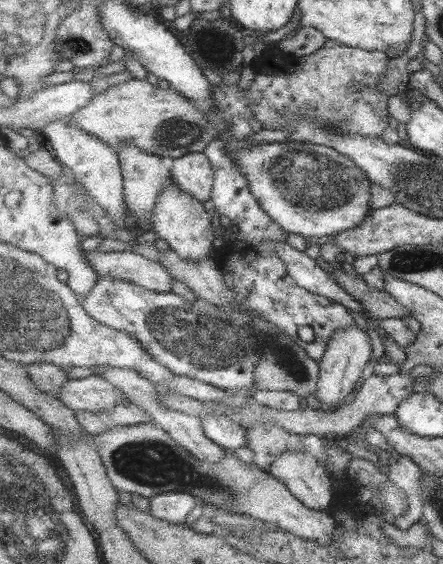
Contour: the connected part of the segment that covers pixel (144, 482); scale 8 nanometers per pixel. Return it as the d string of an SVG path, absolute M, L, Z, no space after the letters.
M154 422L115 427L103 435L91 436L91 440L104 462L109 479L119 491L148 499L173 491L190 492L206 505L248 515L328 548L334 542L336 523L333 516L327 511L308 508L295 497L287 484L257 464L245 464L230 453L221 463L203 463Z

